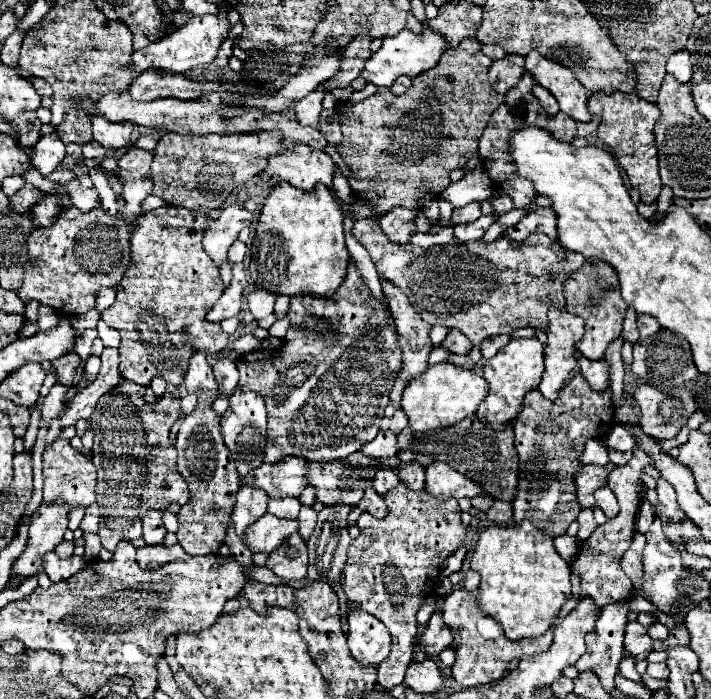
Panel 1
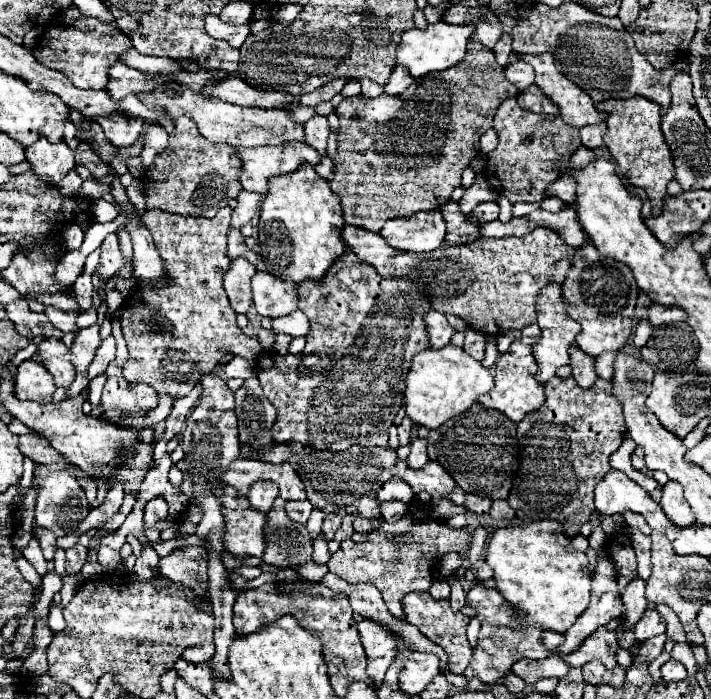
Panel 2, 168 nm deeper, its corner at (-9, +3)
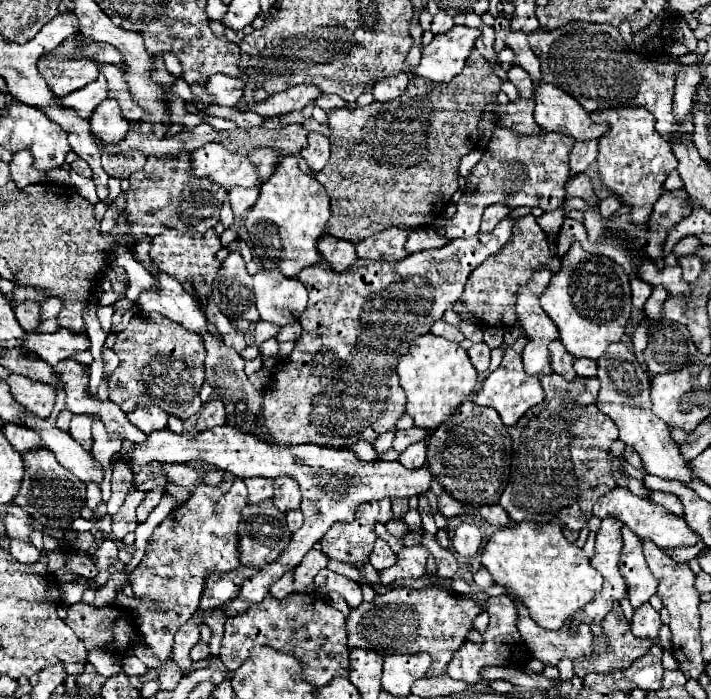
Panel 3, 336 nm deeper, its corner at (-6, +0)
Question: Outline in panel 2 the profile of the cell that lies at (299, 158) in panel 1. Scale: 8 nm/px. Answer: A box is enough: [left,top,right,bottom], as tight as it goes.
[236,141,320,195]

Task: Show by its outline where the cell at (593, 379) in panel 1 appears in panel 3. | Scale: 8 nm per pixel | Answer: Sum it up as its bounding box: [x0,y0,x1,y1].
[549,340,577,380]

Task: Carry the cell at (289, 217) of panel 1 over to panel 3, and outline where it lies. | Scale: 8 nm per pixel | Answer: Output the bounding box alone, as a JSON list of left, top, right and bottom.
[245,156,329,278]

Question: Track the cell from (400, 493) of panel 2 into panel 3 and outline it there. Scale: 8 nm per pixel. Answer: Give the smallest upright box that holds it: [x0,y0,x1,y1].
[321,498,395,568]

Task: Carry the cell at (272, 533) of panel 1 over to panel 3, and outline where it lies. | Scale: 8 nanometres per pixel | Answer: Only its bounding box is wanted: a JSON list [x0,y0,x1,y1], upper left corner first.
[129,478,247,662]

